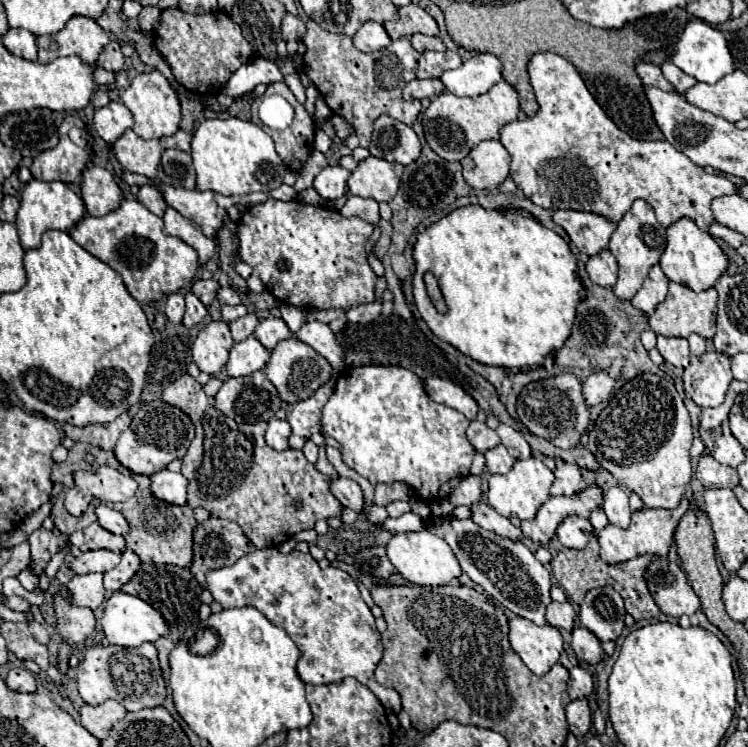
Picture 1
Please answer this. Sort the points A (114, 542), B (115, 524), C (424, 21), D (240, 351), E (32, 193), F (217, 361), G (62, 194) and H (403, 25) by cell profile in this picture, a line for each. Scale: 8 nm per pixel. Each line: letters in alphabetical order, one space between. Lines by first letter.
A
B
C H
D
E G
F

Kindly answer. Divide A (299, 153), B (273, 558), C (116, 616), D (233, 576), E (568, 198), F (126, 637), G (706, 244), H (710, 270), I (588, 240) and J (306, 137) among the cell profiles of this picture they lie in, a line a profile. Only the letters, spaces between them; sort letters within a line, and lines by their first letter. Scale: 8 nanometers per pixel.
A J
B D
C F
E
G H
I

